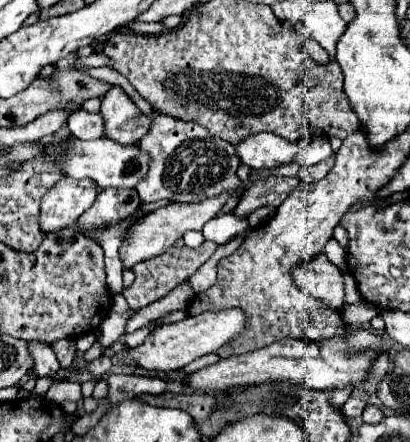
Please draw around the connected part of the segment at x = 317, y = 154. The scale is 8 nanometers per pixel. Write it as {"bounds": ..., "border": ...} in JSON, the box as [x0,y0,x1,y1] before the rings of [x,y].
{"bounds":[293,136,333,166],"border":[[[315,136],[315,140],[299,142],[299,152],[293,162],[299,166],[311,166],[311,164],[317,164],[317,162],[329,158],[331,154],[333,154],[333,150],[329,146],[329,140],[323,136]]]}

